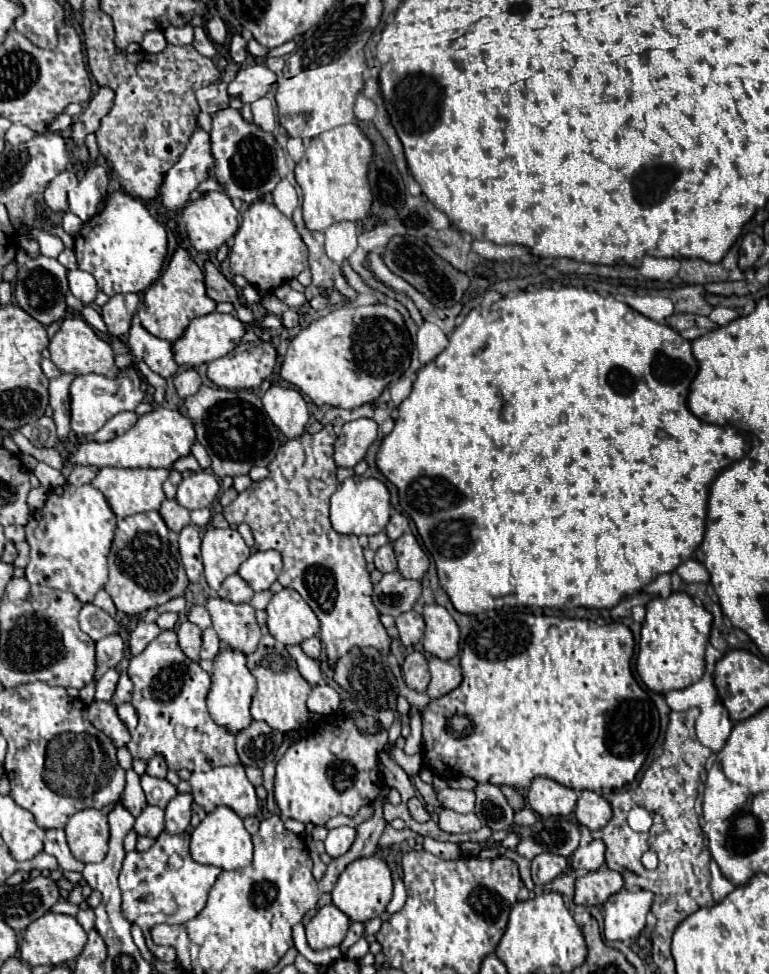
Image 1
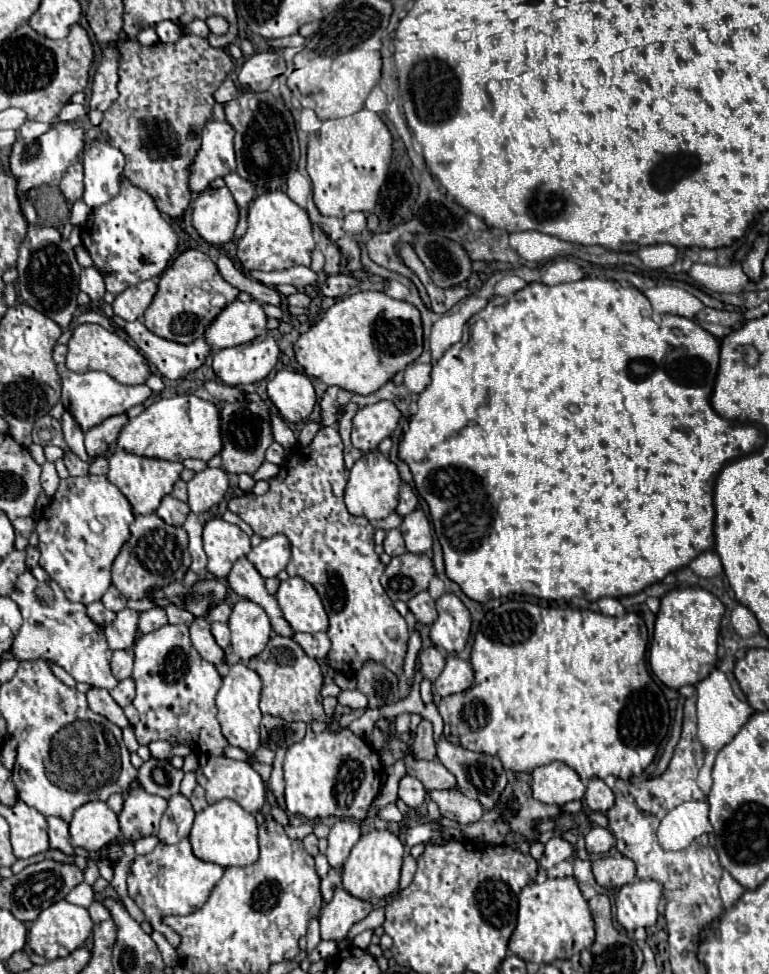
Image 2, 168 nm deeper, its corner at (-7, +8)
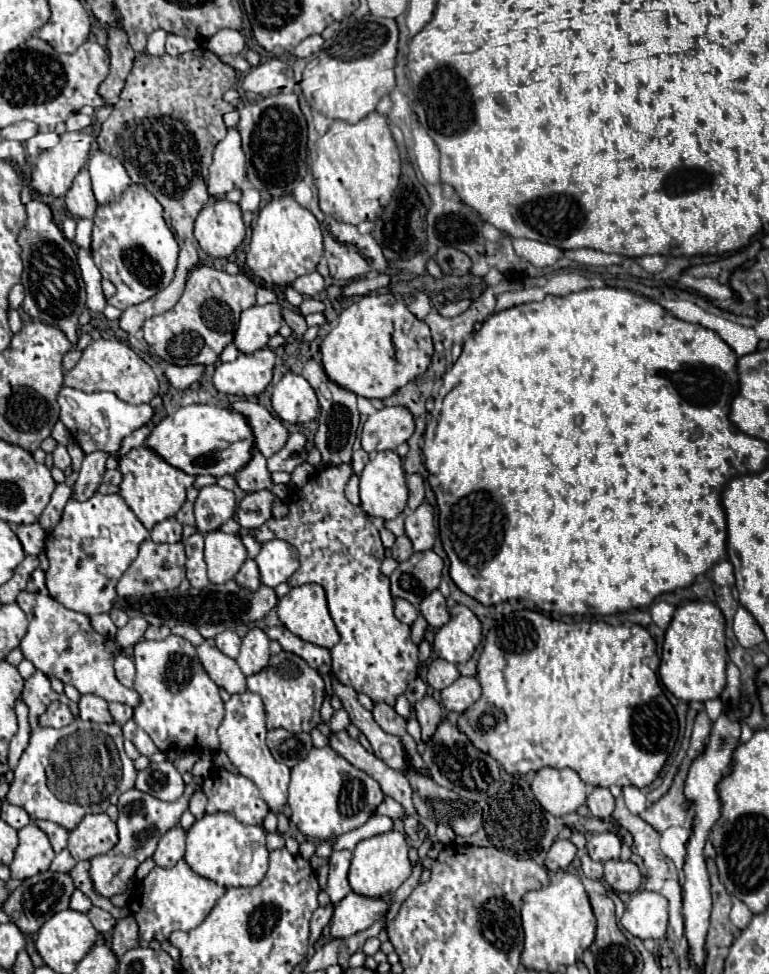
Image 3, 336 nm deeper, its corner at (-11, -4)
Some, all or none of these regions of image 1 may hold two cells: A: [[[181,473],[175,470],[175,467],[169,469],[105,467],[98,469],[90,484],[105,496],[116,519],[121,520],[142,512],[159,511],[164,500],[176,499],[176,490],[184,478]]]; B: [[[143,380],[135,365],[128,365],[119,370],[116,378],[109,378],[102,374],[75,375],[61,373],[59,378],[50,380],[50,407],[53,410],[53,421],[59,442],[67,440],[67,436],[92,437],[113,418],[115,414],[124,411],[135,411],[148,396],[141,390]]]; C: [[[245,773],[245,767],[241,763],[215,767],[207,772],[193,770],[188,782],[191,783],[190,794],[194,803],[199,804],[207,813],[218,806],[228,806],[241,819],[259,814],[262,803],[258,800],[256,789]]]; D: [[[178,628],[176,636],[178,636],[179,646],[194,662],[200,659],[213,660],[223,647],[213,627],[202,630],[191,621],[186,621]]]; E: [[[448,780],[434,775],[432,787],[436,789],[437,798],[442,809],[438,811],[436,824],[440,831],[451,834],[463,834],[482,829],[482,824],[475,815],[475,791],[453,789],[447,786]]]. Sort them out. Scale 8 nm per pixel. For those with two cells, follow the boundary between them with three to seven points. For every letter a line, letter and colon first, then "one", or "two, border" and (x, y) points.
A: two, border (169, 469), (168, 475), (161, 486), (166, 498)
B: two, border (76, 375), (69, 386), (69, 430), (71, 434)
C: one
D: two, border (202, 630), (199, 648), (200, 658)
E: two, border (443, 808), (454, 809), (461, 813), (473, 812)

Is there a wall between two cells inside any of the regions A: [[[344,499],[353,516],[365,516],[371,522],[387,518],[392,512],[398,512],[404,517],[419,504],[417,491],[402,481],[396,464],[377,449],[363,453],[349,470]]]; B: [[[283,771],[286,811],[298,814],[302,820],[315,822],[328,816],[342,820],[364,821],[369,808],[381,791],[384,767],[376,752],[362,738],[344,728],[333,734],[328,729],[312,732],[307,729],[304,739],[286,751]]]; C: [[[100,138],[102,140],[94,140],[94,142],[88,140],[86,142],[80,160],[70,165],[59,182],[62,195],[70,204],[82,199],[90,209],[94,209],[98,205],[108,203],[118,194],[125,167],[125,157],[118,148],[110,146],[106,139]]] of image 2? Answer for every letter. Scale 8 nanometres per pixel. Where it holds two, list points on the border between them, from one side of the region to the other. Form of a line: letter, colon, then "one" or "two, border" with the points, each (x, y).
A: two, border (403, 482), (398, 491), (395, 511)
B: one
C: two, border (80, 160), (83, 172), (82, 198)

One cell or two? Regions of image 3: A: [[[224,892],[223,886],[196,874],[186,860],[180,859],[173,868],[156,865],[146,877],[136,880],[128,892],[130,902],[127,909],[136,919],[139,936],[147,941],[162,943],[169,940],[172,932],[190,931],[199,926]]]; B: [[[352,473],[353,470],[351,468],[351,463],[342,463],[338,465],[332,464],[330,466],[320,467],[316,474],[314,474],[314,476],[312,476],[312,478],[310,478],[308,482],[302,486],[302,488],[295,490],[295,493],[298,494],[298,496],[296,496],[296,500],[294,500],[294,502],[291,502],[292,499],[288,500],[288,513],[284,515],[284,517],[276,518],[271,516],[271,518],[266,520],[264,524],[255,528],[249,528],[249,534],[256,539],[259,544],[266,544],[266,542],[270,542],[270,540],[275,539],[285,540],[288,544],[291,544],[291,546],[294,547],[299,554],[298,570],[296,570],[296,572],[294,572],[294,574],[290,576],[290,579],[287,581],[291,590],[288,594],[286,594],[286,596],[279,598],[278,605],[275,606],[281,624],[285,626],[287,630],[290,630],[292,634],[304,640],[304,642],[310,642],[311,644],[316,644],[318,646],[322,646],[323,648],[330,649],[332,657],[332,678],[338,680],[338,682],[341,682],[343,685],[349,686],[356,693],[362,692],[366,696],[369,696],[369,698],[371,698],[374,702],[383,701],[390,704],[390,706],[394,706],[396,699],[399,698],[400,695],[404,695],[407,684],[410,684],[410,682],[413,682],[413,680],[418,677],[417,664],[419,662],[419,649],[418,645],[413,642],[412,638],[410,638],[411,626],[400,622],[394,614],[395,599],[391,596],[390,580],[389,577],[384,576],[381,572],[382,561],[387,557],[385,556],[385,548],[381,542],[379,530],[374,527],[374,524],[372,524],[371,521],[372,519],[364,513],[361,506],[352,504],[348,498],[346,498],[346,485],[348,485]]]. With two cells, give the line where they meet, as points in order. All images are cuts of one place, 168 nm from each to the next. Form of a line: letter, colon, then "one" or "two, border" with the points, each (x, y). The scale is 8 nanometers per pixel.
A: one
B: two, border (291, 588), (312, 582), (323, 589), (327, 610), (339, 636), (331, 649)

